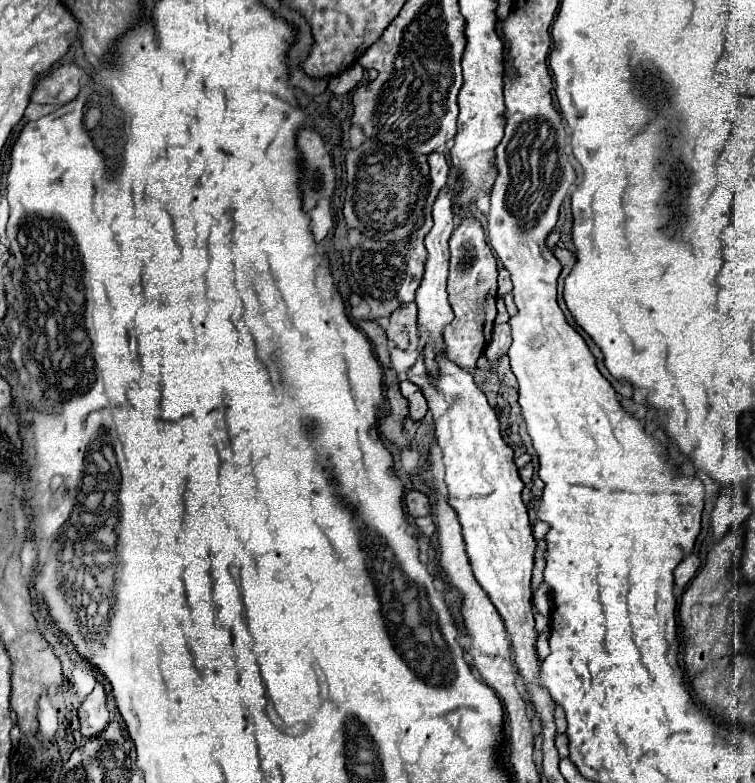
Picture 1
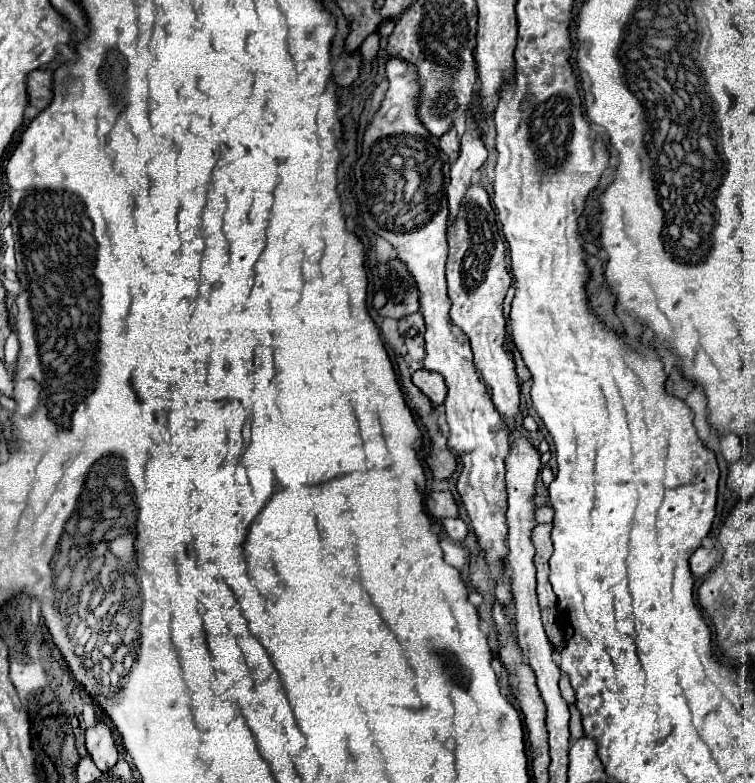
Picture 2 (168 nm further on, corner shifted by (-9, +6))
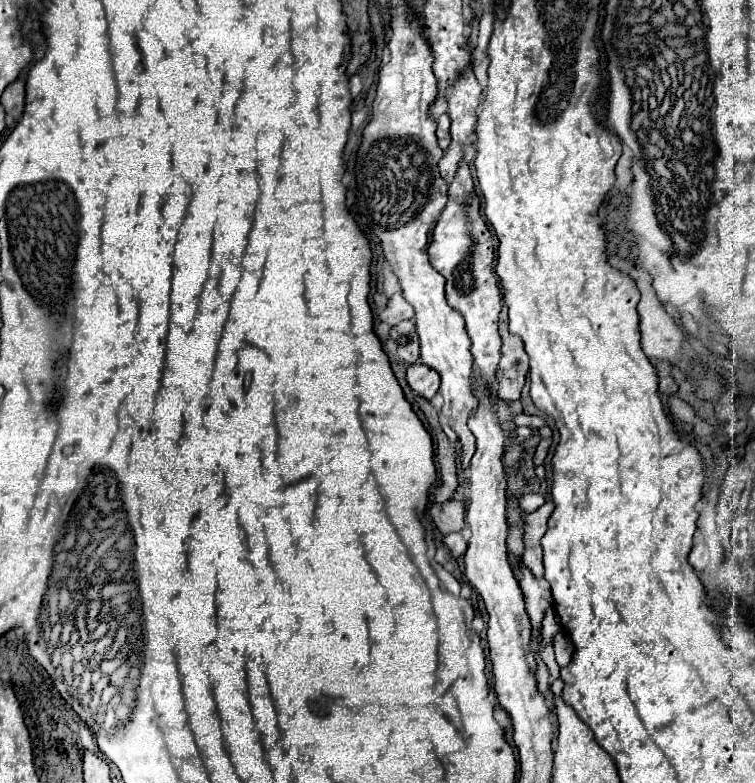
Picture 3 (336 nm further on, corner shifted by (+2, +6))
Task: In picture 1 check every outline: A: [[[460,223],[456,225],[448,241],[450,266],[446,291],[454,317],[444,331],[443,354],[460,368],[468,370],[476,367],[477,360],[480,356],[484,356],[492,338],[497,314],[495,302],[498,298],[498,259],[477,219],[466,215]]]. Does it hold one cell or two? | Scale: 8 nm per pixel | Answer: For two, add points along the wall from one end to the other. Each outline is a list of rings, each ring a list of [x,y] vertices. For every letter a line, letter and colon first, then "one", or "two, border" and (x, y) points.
A: one

